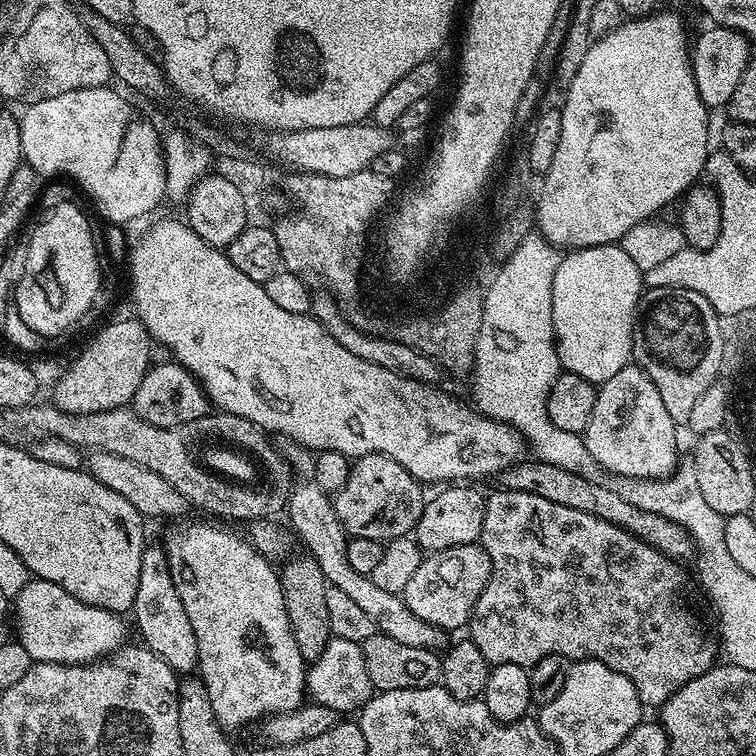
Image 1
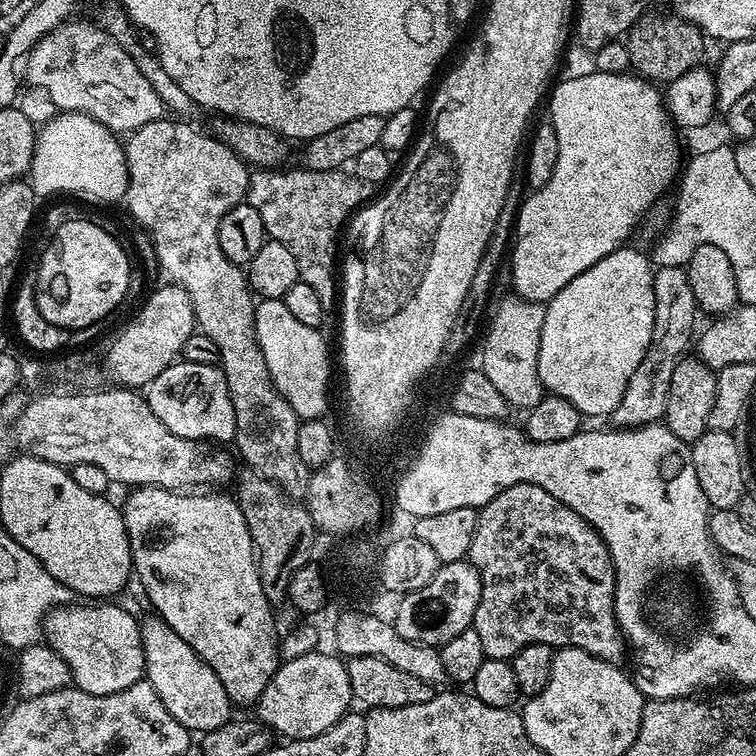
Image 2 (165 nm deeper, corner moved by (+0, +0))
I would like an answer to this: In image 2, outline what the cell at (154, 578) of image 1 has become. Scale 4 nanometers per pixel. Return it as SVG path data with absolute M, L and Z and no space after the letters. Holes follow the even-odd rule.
M157 616L141 623L145 679L155 688L166 710L189 732L203 734L229 723L234 716L232 699L208 663L166 621Z

